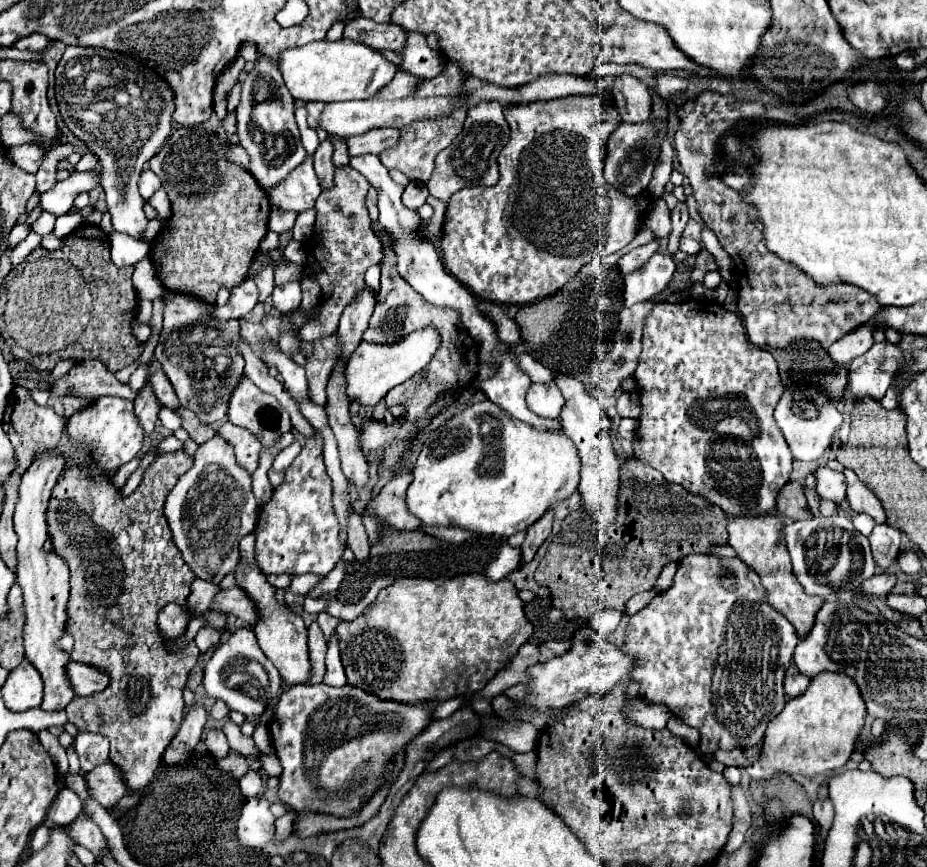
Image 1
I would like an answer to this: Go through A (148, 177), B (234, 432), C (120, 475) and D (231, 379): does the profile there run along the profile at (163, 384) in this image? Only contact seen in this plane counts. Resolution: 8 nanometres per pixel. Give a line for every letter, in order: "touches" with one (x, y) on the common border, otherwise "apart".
A: apart
B: apart
C: apart
D: touches (171, 384)

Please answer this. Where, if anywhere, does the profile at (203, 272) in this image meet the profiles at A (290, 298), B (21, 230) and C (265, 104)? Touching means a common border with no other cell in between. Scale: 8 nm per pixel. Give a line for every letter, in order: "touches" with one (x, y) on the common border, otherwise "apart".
A: apart
B: apart
C: touches (256, 179)

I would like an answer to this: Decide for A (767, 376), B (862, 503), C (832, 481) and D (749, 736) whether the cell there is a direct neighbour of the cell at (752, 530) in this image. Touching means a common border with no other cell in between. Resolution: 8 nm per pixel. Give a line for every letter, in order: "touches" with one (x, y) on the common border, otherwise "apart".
A: touches (751, 515)
B: apart
C: apart
D: touches (764, 596)

